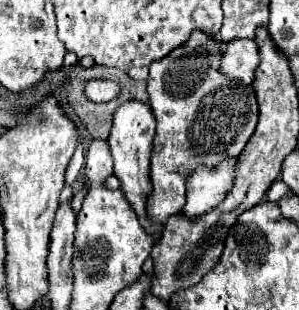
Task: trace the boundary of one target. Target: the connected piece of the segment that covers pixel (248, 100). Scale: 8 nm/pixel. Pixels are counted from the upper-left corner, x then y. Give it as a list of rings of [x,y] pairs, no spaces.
[[[194,31],[182,47],[150,65],[148,95],[150,111],[156,119],[150,159],[154,191],[146,207],[150,221],[166,223],[168,217],[176,215],[186,203],[186,179],[192,169],[198,165],[214,167],[224,157],[238,155],[256,129],[258,103],[254,89],[220,73],[220,61],[220,41],[204,31]]]

